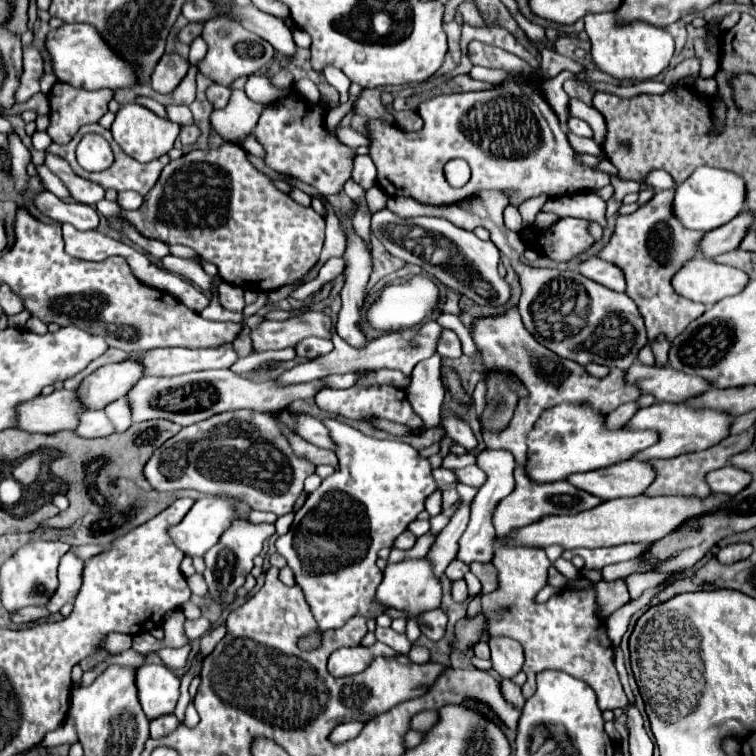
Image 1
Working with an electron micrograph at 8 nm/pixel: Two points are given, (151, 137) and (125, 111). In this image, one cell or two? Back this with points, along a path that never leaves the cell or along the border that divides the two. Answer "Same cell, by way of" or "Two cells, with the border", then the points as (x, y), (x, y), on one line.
Same cell, by way of (137, 125)

